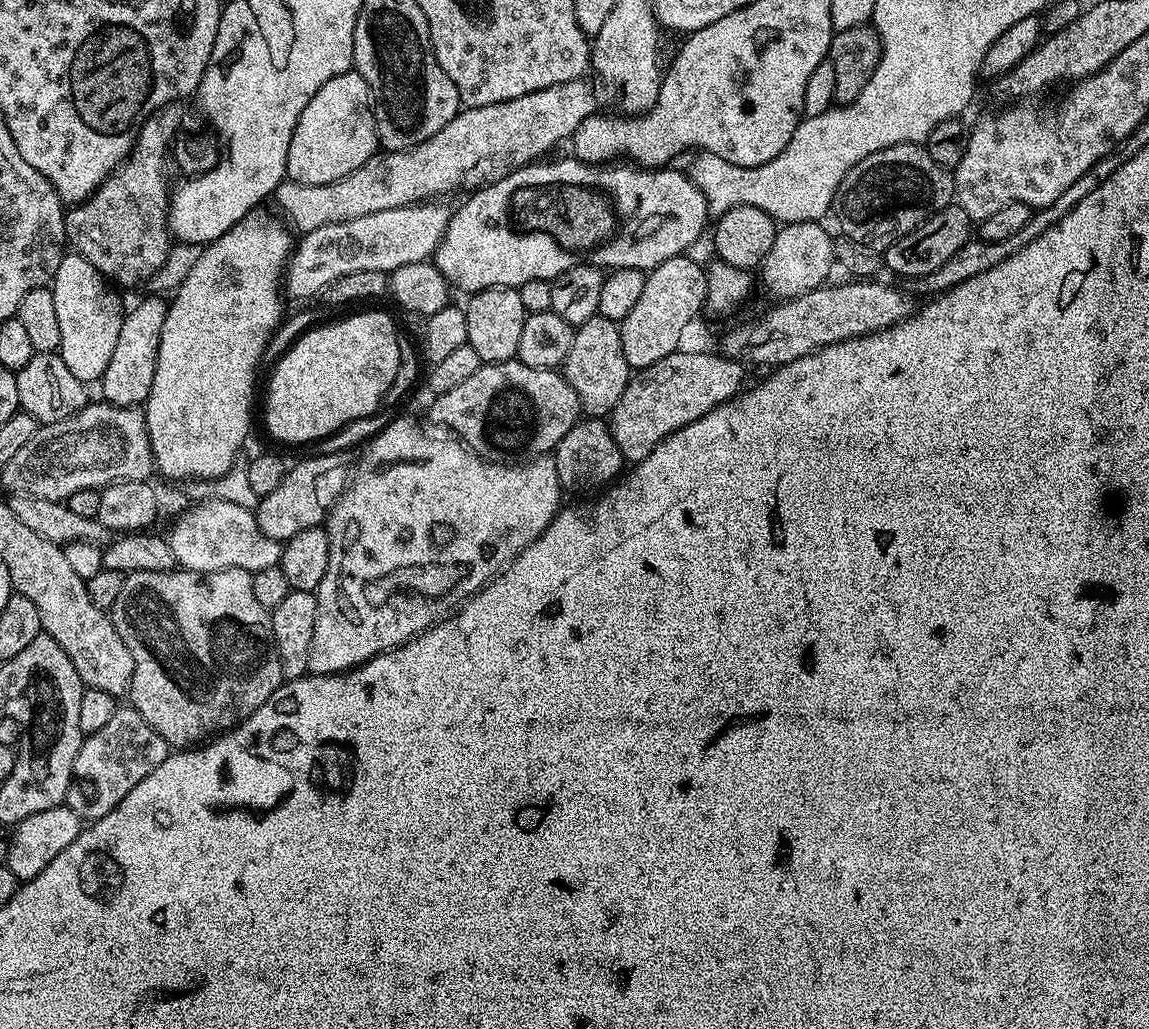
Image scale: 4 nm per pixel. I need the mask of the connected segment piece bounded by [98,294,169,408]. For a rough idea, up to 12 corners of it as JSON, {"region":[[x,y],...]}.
{"region":[[169,301],[129,307],[100,376],[103,399],[143,405]]}

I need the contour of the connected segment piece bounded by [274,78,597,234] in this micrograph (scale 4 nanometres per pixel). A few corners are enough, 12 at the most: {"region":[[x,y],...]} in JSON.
{"region":[[581,78],[464,108],[338,182],[285,182],[297,233],[501,180],[596,108]]}

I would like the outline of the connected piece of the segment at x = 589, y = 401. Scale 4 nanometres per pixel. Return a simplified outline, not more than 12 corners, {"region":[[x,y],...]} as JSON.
{"region":[[619,323],[572,333],[562,374],[581,409],[611,417],[630,369]]}

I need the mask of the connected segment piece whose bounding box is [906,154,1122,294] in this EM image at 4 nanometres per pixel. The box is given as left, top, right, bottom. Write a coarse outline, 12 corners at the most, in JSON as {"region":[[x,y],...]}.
{"region":[[1102,158],[1074,186],[1002,241],[968,240],[938,270],[909,279],[913,294],[948,292],[994,270],[1066,218],[1118,170]]}

